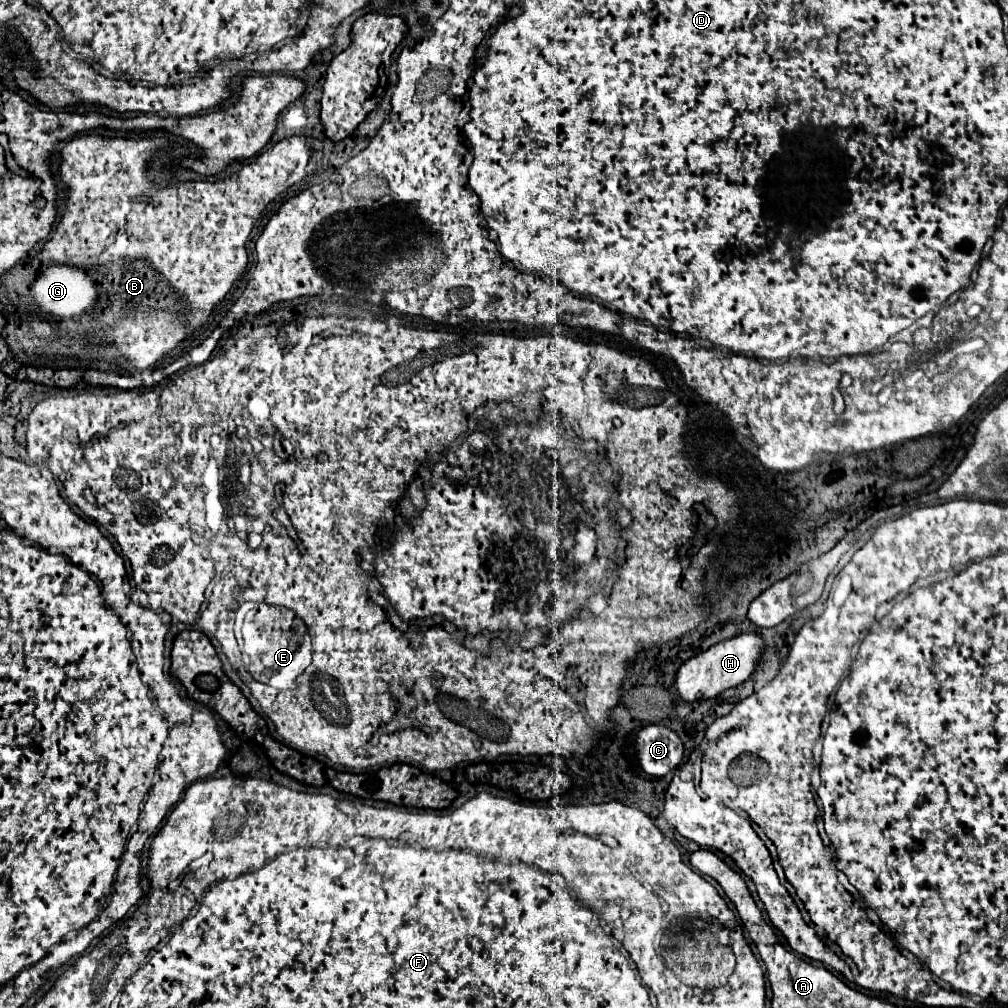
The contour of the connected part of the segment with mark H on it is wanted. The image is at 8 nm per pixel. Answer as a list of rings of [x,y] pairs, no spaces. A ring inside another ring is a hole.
[[[744,632],[732,640],[714,644],[706,652],[700,652],[698,656],[686,660],[680,666],[680,670],[676,672],[676,678],[674,678],[674,688],[678,690],[678,694],[684,702],[714,698],[720,692],[742,684],[754,672],[754,666],[762,652],[762,646],[764,646],[764,642],[756,632]]]

